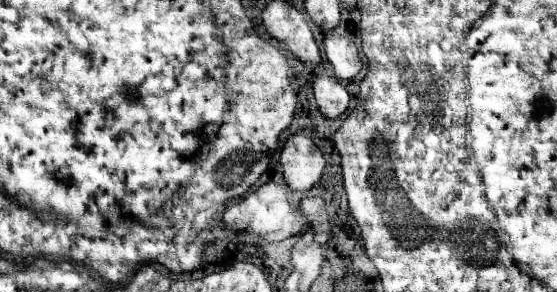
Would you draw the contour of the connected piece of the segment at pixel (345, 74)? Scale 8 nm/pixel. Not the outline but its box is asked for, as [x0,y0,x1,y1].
[324,31,362,81]

